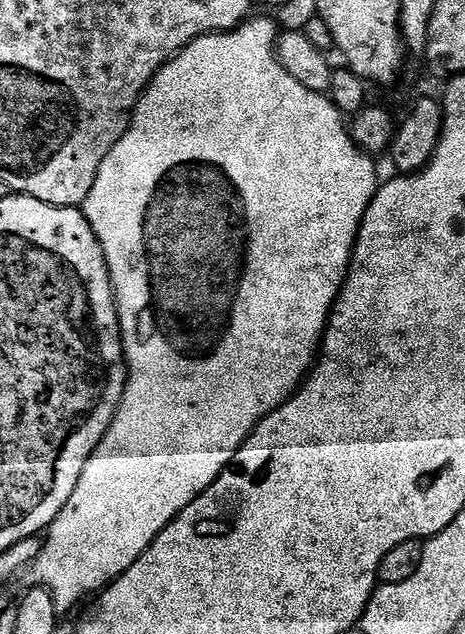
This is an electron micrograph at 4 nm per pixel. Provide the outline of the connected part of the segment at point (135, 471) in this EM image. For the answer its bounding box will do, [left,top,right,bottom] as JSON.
[35,17,379,613]

